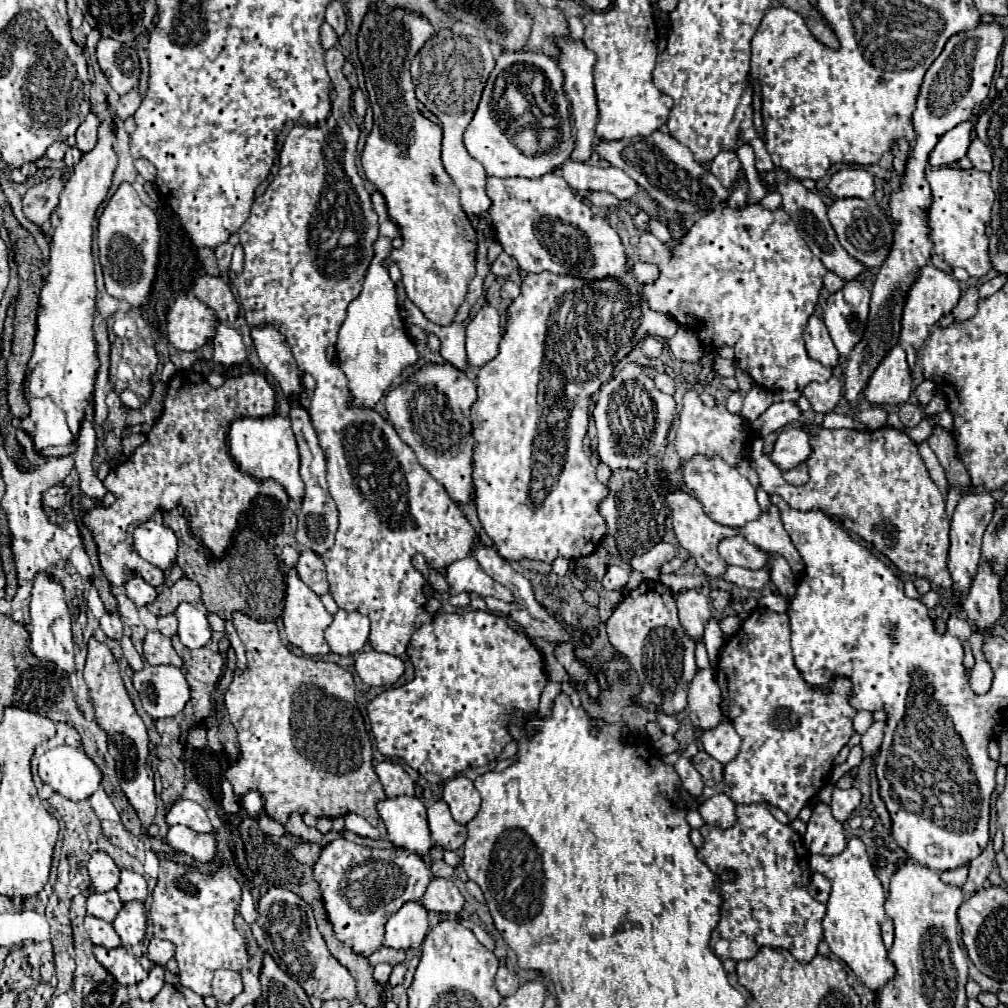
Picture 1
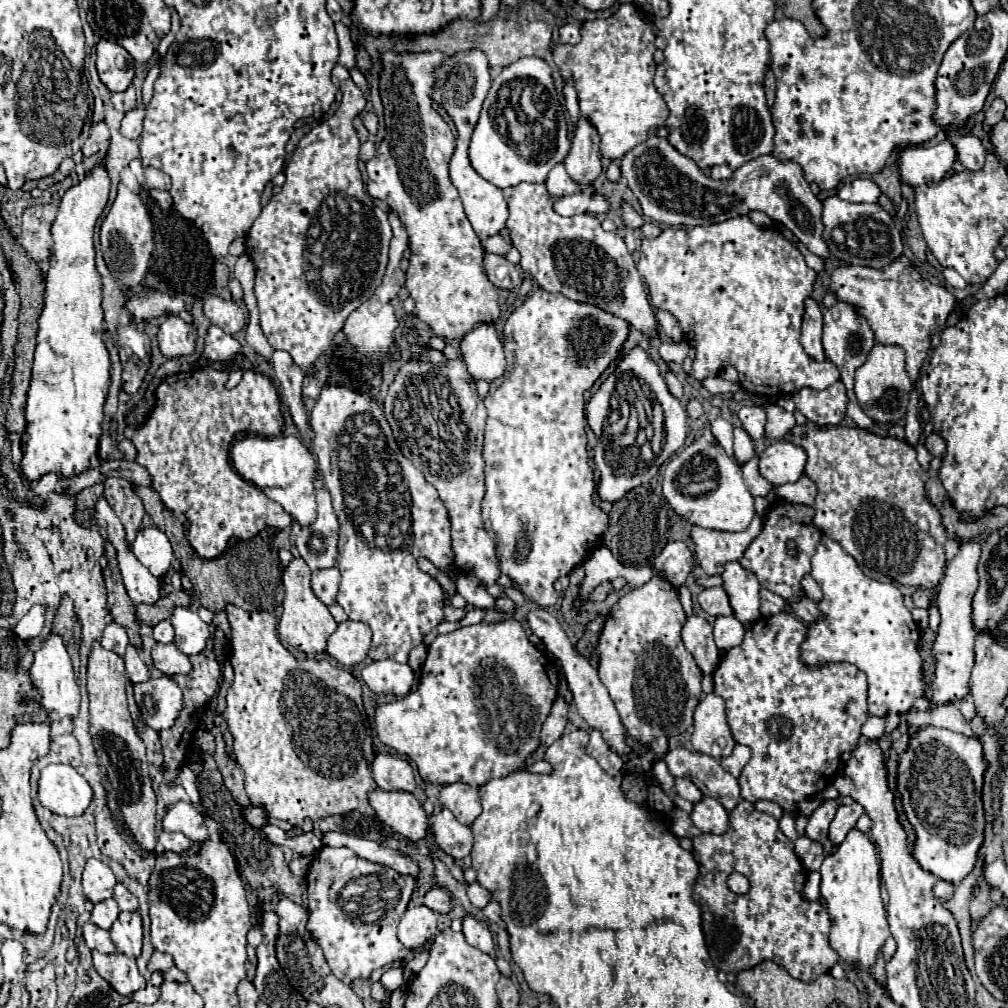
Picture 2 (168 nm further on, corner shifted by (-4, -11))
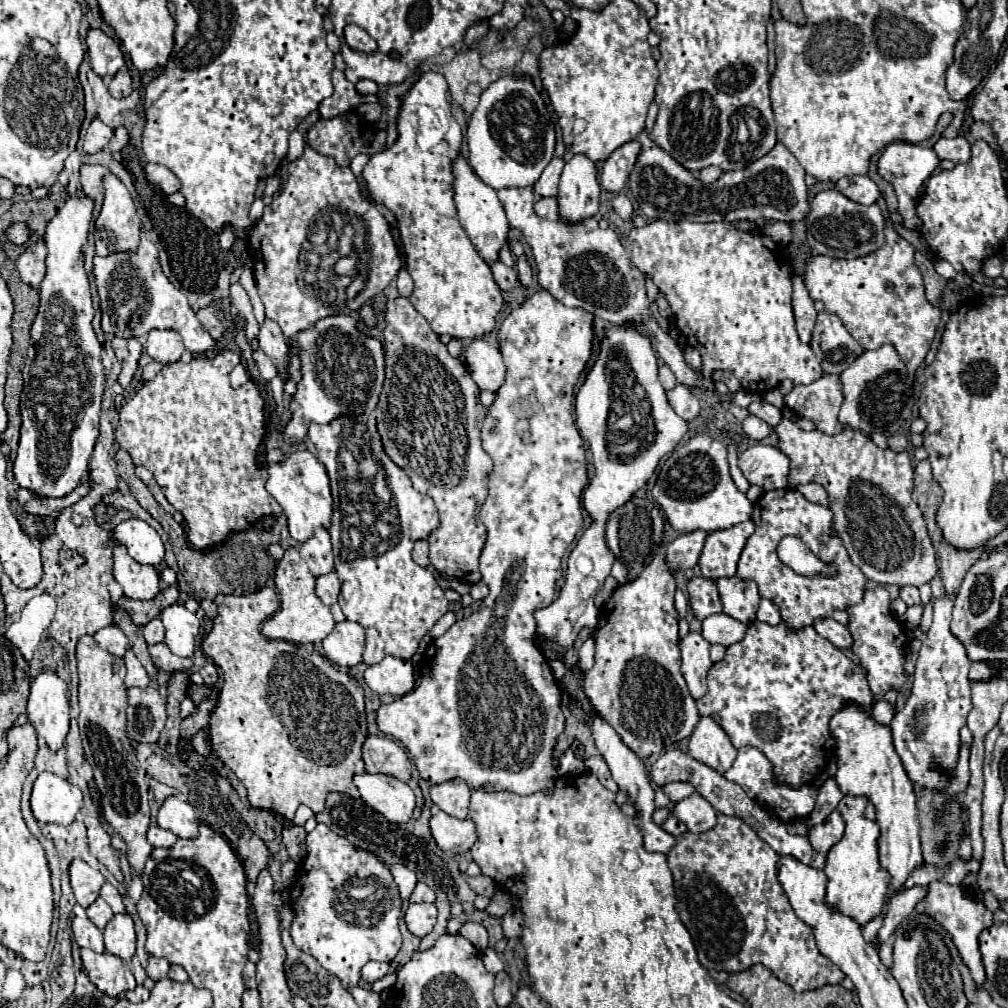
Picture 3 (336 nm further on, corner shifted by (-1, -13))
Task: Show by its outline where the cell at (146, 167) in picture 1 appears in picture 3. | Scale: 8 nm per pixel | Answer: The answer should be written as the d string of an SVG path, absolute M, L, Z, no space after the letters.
M147 163L145 165L145 173L147 173L147 177L149 177L149 181L153 183L153 185L157 185L161 191L165 191L165 193L177 193L179 191L179 187L181 187L181 181L167 169L167 167L163 167L163 165L155 165L155 163Z

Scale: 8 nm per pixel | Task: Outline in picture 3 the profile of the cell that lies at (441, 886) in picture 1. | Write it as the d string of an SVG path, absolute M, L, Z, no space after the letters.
M417 883L417 887L415 887L415 891L413 891L413 895L411 895L409 901L411 901L411 903L423 903L423 901L433 903L433 901L435 901L433 889L429 889L425 883Z

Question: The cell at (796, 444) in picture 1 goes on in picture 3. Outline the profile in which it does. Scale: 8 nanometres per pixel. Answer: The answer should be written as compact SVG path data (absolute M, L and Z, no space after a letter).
M753 445L739 455L739 469L751 485L763 491L785 489L789 475L789 457L771 445Z

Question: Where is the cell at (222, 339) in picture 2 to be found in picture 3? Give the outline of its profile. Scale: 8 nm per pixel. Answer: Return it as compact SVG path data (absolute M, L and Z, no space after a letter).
M141 229L141 241L135 251L117 251L107 257L93 257L93 275L99 291L99 301L101 301L101 327L105 333L111 333L115 337L141 337L147 335L151 329L173 329L183 337L183 343L189 351L193 353L205 353L215 347L215 341L201 329L201 323L197 321L193 309L187 303L187 295L179 291L163 273L159 255L157 255L157 245L145 235Z

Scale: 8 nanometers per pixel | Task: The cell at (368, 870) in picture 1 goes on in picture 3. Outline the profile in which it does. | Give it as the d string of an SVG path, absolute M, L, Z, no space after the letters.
M317 823L317 827L307 833L305 839L307 857L299 867L297 883L291 889L291 909L295 913L289 933L295 945L313 955L329 973L337 975L341 983L351 989L361 979L361 967L367 961L393 961L401 947L401 899L397 883L393 881L391 871L369 851L359 849L349 839L333 833L327 825Z

